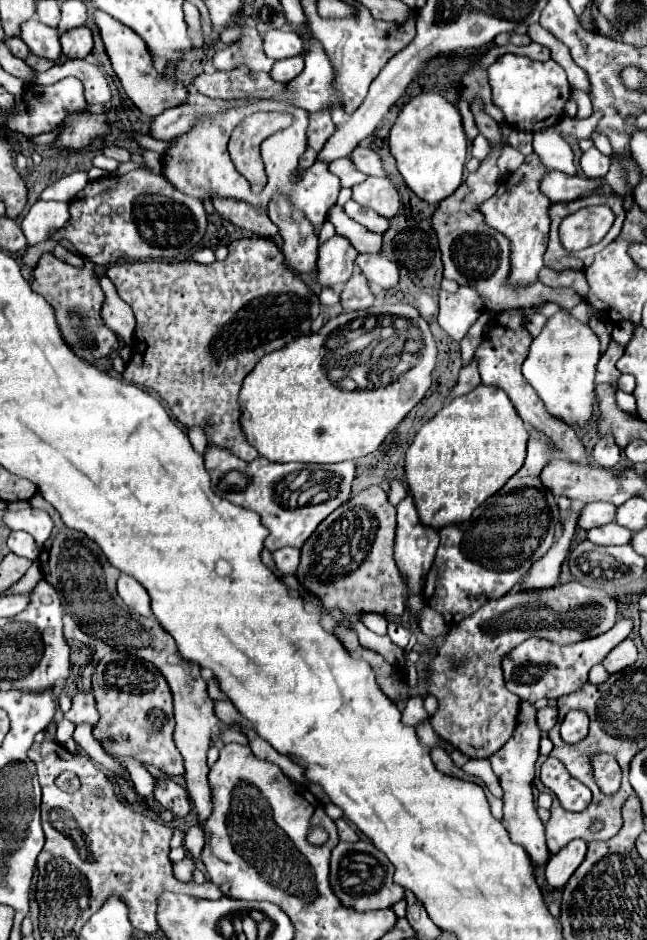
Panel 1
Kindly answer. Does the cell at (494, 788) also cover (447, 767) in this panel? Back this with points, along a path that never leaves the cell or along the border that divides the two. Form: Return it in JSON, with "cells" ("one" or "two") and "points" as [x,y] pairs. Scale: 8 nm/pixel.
{"cells":"two","points":[[462,767],[462,769],[468,775],[480,778],[484,782],[485,786],[487,786],[487,788],[489,789],[489,792]]}

